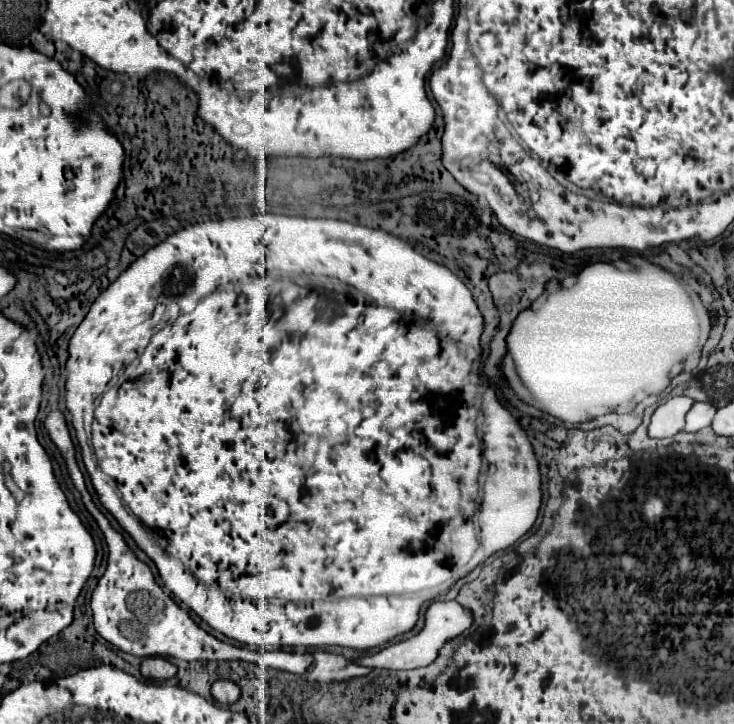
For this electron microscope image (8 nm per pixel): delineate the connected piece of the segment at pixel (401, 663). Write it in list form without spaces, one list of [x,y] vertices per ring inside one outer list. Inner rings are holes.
[[[436,601],[428,607],[426,625],[418,635],[402,639],[398,643],[392,643],[392,645],[384,647],[382,651],[374,653],[374,655],[364,655],[364,657],[358,659],[358,663],[366,665],[370,669],[374,669],[374,667],[384,667],[384,669],[418,669],[418,667],[426,667],[438,657],[438,651],[442,649],[442,645],[446,641],[458,637],[460,633],[464,633],[472,625],[472,621],[474,621],[472,611],[462,607],[460,603],[456,603],[456,601]]]

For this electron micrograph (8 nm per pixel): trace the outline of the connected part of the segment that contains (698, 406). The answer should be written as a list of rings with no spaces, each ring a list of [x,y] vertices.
[[[698,401],[692,405],[692,409],[686,413],[686,425],[684,431],[686,433],[696,433],[702,427],[708,427],[712,423],[712,415],[716,413],[716,407],[704,401]]]

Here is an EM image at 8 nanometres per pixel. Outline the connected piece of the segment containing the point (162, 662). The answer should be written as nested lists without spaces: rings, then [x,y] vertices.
[[[148,657],[140,665],[140,673],[142,673],[142,677],[164,681],[164,679],[172,679],[176,675],[176,667],[162,657]]]

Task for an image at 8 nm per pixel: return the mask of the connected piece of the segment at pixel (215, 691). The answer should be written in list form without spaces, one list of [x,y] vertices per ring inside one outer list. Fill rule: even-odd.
[[[216,681],[212,687],[210,687],[210,695],[214,697],[214,701],[218,703],[236,703],[238,697],[240,697],[240,687],[232,681]]]

